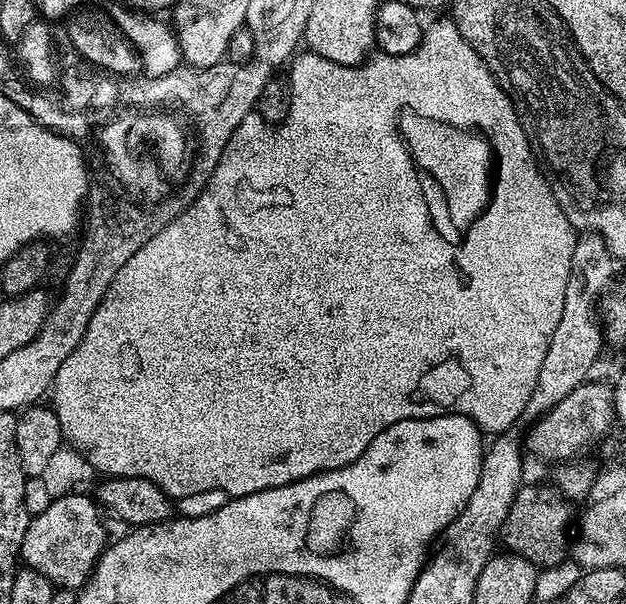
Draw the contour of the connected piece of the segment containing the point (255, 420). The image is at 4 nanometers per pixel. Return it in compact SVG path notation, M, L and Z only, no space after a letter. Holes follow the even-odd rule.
M446 18L446 19L442 19L442 20L440 20L440 21L439 21L439 23L434 23L434 24L432 24L432 25L431 25L431 27L430 27L430 24L429 24L429 26L427 26L427 27L426 27L426 28L425 28L425 31L424 31L424 34L423 34L423 37L422 37L422 43L421 43L421 44L420 44L420 46L418 46L418 50L417 50L417 51L413 51L413 52L412 52L412 53L408 53L408 54L407 54L407 55L388 55L388 54L385 54L385 53L378 53L378 54L375 54L375 55L374 55L374 56L373 56L373 57L370 57L370 58L367 58L367 60L366 60L366 62L365 62L365 63L359 63L359 64L358 64L358 66L356 66L356 67L345 67L345 66L344 66L344 65L342 65L342 64L340 64L340 63L337 63L337 62L336 62L336 61L328 61L328 60L327 60L327 59L325 59L325 58L324 58L324 57L320 57L320 56L319 56L319 55L316 55L316 54L313 54L313 53L305 53L305 54L306 54L306 55L302 55L302 56L300 56L300 55L301 55L301 54L299 54L299 55L298 55L298 56L297 56L297 58L295 58L295 59L294 59L294 60L293 60L293 63L294 63L294 62L295 62L295 63L294 63L294 68L292 68L292 69L291 69L291 71L290 71L290 79L289 79L289 78L288 78L288 86L289 86L289 88L290 88L290 114L289 114L289 115L287 115L287 116L286 116L286 118L285 118L285 119L283 119L283 120L281 120L281 122L279 122L279 123L278 123L278 124L277 124L277 125L275 125L275 124L274 124L274 123L273 123L273 122L271 122L271 120L269 120L269 119L267 119L267 118L266 118L266 116L265 116L265 114L262 114L262 113L251 113L251 114L249 114L249 115L246 115L246 116L245 116L245 117L244 117L244 119L243 119L243 120L242 120L242 121L240 121L240 123L239 123L239 125L238 125L238 127L237 127L237 128L236 128L236 129L235 129L235 131L234 131L234 132L233 132L233 133L232 133L232 135L231 135L231 137L230 137L230 140L229 140L229 141L228 141L228 150L227 150L227 151L226 151L226 155L225 155L225 159L222 159L222 166L220 166L220 167L219 167L219 169L218 169L218 174L216 174L216 175L215 175L215 177L214 177L214 182L213 182L213 183L211 183L211 185L210 185L210 191L207 191L207 192L206 192L206 195L203 195L203 197L202 197L202 199L201 199L201 202L198 202L198 203L197 203L197 206L196 206L196 207L193 207L193 208L192 208L192 210L191 210L191 211L190 211L190 213L189 213L189 214L188 214L188 215L183 215L183 217L182 217L182 218L177 218L177 219L176 219L176 220L177 220L177 221L178 221L178 223L175 223L175 221L173 221L173 220L172 220L172 222L171 222L171 225L170 225L170 226L169 226L169 230L168 230L168 231L161 231L161 232L160 232L160 233L156 233L156 237L152 237L152 241L148 241L148 242L147 242L147 243L145 243L145 244L144 244L144 245L140 245L140 249L136 249L136 253L132 253L132 257L128 257L128 261L127 261L127 262L126 262L126 264L124 264L124 266L122 266L122 267L121 267L121 269L119 269L119 270L118 270L118 272L117 272L117 273L116 273L116 277L115 277L115 278L114 278L114 280L113 280L113 281L112 281L112 285L111 285L111 286L110 286L110 287L109 287L109 288L108 288L108 289L107 289L107 291L106 291L106 296L105 296L105 297L103 297L103 299L102 299L102 300L101 300L101 301L100 301L100 305L99 305L99 306L98 306L98 307L97 307L97 309L96 309L96 310L95 310L95 311L94 311L94 312L93 312L93 313L92 313L92 317L91 317L91 318L90 318L90 320L89 320L89 321L88 321L88 329L87 329L87 330L86 330L86 332L85 332L85 333L84 333L84 337L83 337L83 338L82 338L82 340L81 340L81 341L80 341L80 345L76 345L76 349L75 349L75 350L74 350L74 352L73 352L73 353L71 353L71 354L70 354L70 356L69 356L69 357L68 357L68 361L64 361L64 365L60 365L60 369L59 369L59 370L58 370L58 372L57 372L57 373L56 373L56 377L55 377L55 378L54 378L54 385L53 385L53 388L52 388L52 396L53 396L53 395L54 395L54 400L52 400L52 406L53 406L53 409L54 409L54 412L55 412L55 413L56 413L56 417L57 417L57 418L58 418L58 420L59 420L59 421L60 421L60 429L61 429L61 430L62 430L62 438L63 438L63 440L65 440L65 442L66 442L66 443L67 443L67 444L69 444L69 446L70 446L70 447L71 447L71 448L73 448L73 449L74 449L74 450L76 450L76 451L78 451L78 452L79 452L79 454L81 454L81 455L82 455L82 456L85 456L85 459L86 459L86 460L87 460L87 462L89 462L89 463L90 463L90 464L91 464L91 466L93 466L93 467L94 467L94 469L95 469L95 472L98 472L98 473L101 473L101 474L102 474L102 475L103 475L103 476L106 476L106 477L121 477L121 476L124 476L124 475L127 475L127 476L128 476L128 477L136 477L136 478L137 478L137 479L147 479L147 480L148 480L148 481L152 481L152 482L153 482L153 483L154 483L154 484L156 484L156 485L157 485L157 487L158 487L158 488L159 488L159 489L161 489L161 490L162 490L162 492L163 492L163 493L164 493L164 494L166 494L166 495L168 495L168 496L170 496L170 498L171 498L171 500L174 500L174 501L178 501L178 499L186 499L186 498L188 498L188 497L189 497L189 495L202 495L202 494L204 494L204 493L205 493L205 491L223 491L223 493L224 493L224 494L226 494L226 497L237 497L237 496L240 496L240 495L251 495L251 494L252 494L252 493L260 493L260 492L261 492L261 491L263 491L263 490L264 490L264 489L272 489L272 488L273 488L273 487L283 487L283 486L284 486L284 485L288 485L288 484L289 484L289 483L295 483L295 482L296 482L296 481L300 481L300 480L301 480L301 479L306 479L306 478L307 478L307 477L308 477L308 476L309 476L309 475L317 475L317 474L318 474L318 472L319 472L319 471L335 471L335 470L336 470L336 469L340 469L340 468L341 468L341 467L346 467L346 466L348 466L348 465L349 465L349 463L351 463L351 462L352 462L352 461L356 461L356 457L360 457L360 453L364 453L364 449L368 449L368 445L372 445L372 441L376 441L376 437L380 437L380 433L384 433L384 429L388 429L388 428L389 428L389 427L391 427L391 426L392 426L392 425L396 425L396 424L397 424L397 423L399 423L399 422L400 422L400 421L408 421L408 420L409 420L409 419L434 419L434 418L435 418L435 417L436 417L436 416L437 416L437 415L463 415L463 416L464 416L464 417L468 417L468 418L469 418L469 419L470 419L470 420L472 420L472 421L473 421L473 423L475 423L475 425L477 425L477 427L478 427L478 430L479 430L479 431L481 431L481 432L483 432L483 433L489 433L489 431L494 431L494 432L493 432L493 433L501 433L501 432L503 432L503 431L507 431L507 430L509 430L509 429L510 429L510 428L513 428L513 427L514 427L514 426L515 426L515 424L517 424L517 423L518 423L518 422L519 422L519 420L521 420L521 417L522 417L522 414L523 414L523 413L524 413L524 411L525 411L525 405L526 405L526 404L528 404L528 401L529 401L529 398L530 398L530 397L532 397L532 393L533 393L533 391L534 391L534 390L535 390L535 389L536 389L536 385L537 385L537 381L538 381L538 378L539 378L539 377L540 377L540 375L541 375L541 373L542 373L542 366L543 366L543 365L544 365L544 361L545 361L545 358L546 358L546 357L548 357L548 349L549 349L549 348L550 348L550 346L551 346L551 345L552 345L552 337L553 337L553 336L554 336L554 334L555 334L555 333L556 333L556 327L557 327L557 326L558 326L558 325L560 325L560 317L561 317L561 316L562 316L562 314L563 314L563 313L564 313L564 301L565 301L565 300L566 300L566 295L567 295L567 285L568 285L568 281L569 281L569 280L570 280L570 275L571 275L571 273L572 273L572 271L573 271L573 262L574 262L574 253L575 253L575 241L576 241L576 239L577 239L577 236L578 236L578 233L577 233L577 230L576 230L576 229L575 229L575 228L574 228L574 227L573 227L573 226L572 226L572 225L571 225L571 222L570 222L570 221L568 221L568 219L567 219L567 215L566 215L566 214L565 214L565 213L564 213L564 211L563 211L563 209L562 209L562 207L561 207L561 205L560 205L560 204L559 204L559 203L558 203L558 199L557 199L557 194L556 194L556 193L555 193L555 190L554 190L554 189L553 189L553 186L552 186L552 185L551 185L551 182L550 182L550 185L549 185L549 183L548 183L548 181L547 181L547 179L546 179L546 178L545 178L545 177L544 177L544 175L543 175L543 173L542 173L542 171L543 171L543 168L542 168L542 167L541 167L541 164L540 164L540 161L539 161L539 158L538 158L538 161L537 161L537 159L536 159L536 157L535 157L535 155L534 155L534 154L533 154L533 153L532 153L532 152L530 152L530 143L531 143L531 147L532 147L532 139L531 139L531 136L530 136L530 135L529 135L529 134L528 134L528 131L527 131L527 128L526 128L526 127L525 127L525 126L524 126L524 125L523 125L523 127L524 127L524 128L523 128L523 127L522 127L522 125L521 125L521 123L520 123L520 121L519 121L519 119L518 119L518 115L519 115L519 112L518 112L518 109L517 109L517 106L516 106L516 105L515 105L515 104L514 104L514 103L513 103L513 102L512 102L512 100L511 100L511 98L510 98L510 96L509 96L509 95L507 95L507 94L506 94L506 92L505 92L505 91L503 91L503 90L502 90L502 88L501 88L501 87L499 87L499 85L498 85L498 83L497 83L497 81L496 81L496 80L495 80L495 79L494 79L494 74L492 74L492 72L491 72L491 71L489 71L489 69L487 69L487 67L486 67L486 62L485 62L485 61L484 61L484 60L483 60L483 59L482 59L482 58L481 58L481 57L479 57L479 55L478 55L478 54L477 54L477 53L476 53L476 49L475 49L475 48L474 48L474 47L473 47L473 45L471 45L471 43L470 43L470 42L468 42L468 41L467 41L467 40L466 40L466 38L465 38L465 37L464 37L464 36L463 36L463 35L461 35L461 33L459 33L459 32L458 32L458 25L457 25L457 23L455 23L455 22L453 22L453 21L451 21L451 20L450 20L450 19L449 19L449 18ZM399 102L412 102L412 119L418 119L418 121L414 121L414 123L420 123L420 125L412 125L412 129L414 129L414 131L416 131L416 135L412 135L412 141L410 141L410 139L408 139L408 141L406 141L406 143L402 143L402 146L399 146L399 141L398 141L398 139L395 139L395 133L394 133L394 127L393 127L393 122L394 122L394 117L393 117L393 115L394 115L394 110L395 110L395 108L396 108L396 106L397 106L397 105L398 105L398 103L399 103ZM408 163L410 163L410 175L414 175L414 183L418 183L418 195L422 195L422 207L426 207L426 223L430 223L430 231L434 231L434 235L438 235L438 239L442 239L442 243L446 243L446 247L450 247L450 251L446 251L446 267L450 267L450 270L446 270L446 271L442 271L442 279L438 279L438 281L436 281L436 271L434 271L434 269L430 269L430 271L428 271L428 275L426 275L426 265L424 265L424 263L422 263L422 261L426 261L426 257L420 257L420 259L416 259L416 215L418 215L418 213L416 213L416 211L414 211L414 201L408 201Z

